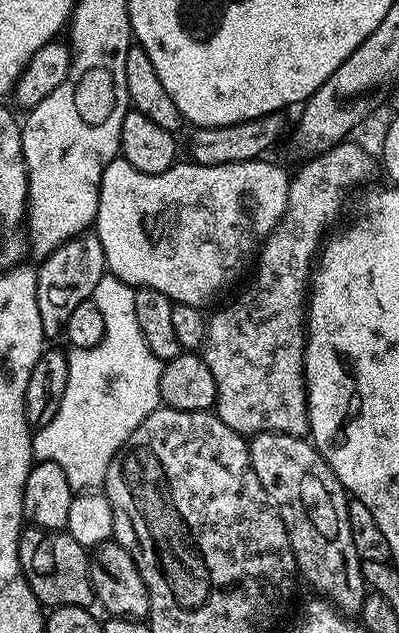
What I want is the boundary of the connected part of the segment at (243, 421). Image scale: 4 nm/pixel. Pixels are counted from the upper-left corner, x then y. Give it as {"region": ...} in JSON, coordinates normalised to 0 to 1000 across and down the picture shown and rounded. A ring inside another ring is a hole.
{"region":[[[885,221],[847,224],[845,229],[815,239],[812,243],[777,248],[767,256],[774,258],[769,258],[744,276],[739,273],[732,276],[724,291],[724,314],[719,316],[717,333],[709,335],[709,341],[694,357],[649,390],[649,400],[639,408],[644,428],[634,433],[634,447],[629,447],[576,483],[564,483],[556,490],[539,491],[534,502],[529,496],[519,509],[509,564],[519,581],[529,585],[529,594],[539,594],[539,613],[544,615],[539,652],[544,659],[559,664],[559,670],[569,670],[569,676],[579,676],[589,684],[607,689],[632,689],[649,684],[772,687],[774,659],[769,657],[769,626],[764,624],[764,536],[769,532],[769,466],[779,457],[779,434],[789,425],[787,409],[797,406],[810,387],[810,378],[817,374],[815,362],[855,338],[855,324],[865,319],[865,305],[870,305],[872,300],[890,299],[902,288],[920,286],[935,275],[935,256],[940,262],[937,245],[932,250],[910,232],[892,231]]]}

